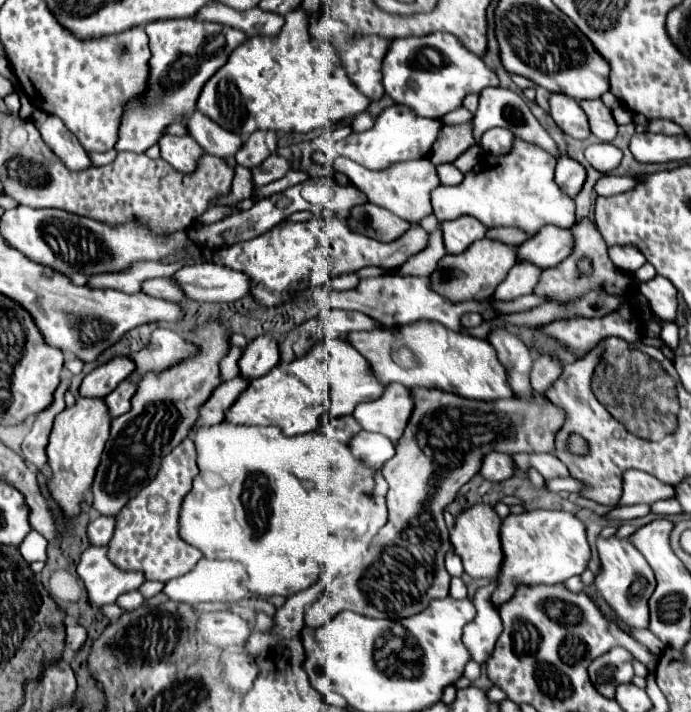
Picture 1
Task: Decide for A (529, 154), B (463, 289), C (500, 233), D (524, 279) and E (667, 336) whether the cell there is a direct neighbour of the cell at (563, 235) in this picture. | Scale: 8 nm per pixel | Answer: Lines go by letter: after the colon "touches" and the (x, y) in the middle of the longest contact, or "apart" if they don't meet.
A: touches (546, 226)
B: touches (515, 255)
C: touches (522, 242)
D: touches (531, 263)
E: apart

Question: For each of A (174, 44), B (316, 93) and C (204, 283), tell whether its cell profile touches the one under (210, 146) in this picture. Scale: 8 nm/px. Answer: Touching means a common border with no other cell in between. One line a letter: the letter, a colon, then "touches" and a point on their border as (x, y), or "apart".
A: touches (190, 114)
B: touches (219, 124)
C: apart

